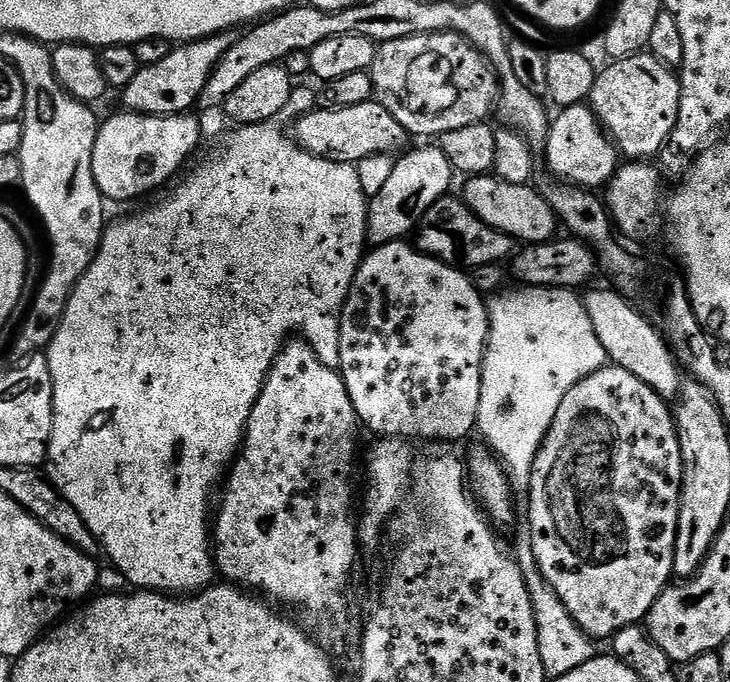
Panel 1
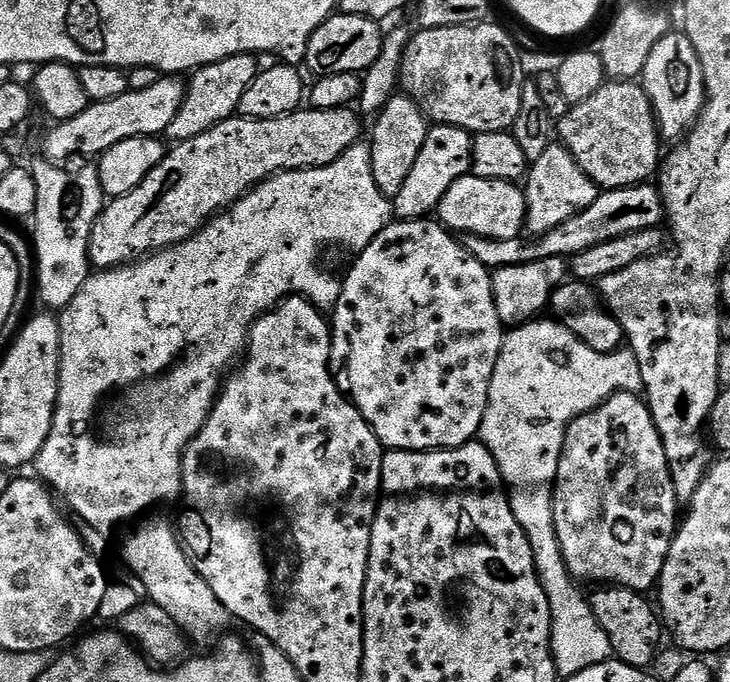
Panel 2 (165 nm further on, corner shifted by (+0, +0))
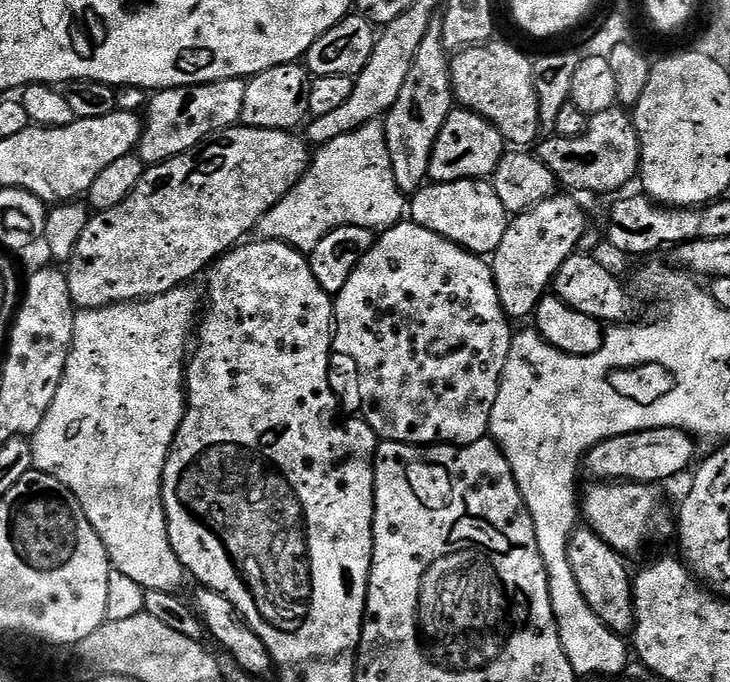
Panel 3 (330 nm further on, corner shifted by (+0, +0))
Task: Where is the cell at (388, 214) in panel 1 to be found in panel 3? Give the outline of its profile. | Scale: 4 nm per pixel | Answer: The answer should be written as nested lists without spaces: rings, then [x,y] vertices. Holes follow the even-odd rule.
[[[453,107],[446,122],[442,122],[442,130],[438,130],[438,138],[430,154],[428,180],[434,184],[445,184],[491,177],[505,151],[506,141],[503,134],[486,118],[476,112],[469,112],[467,108]]]

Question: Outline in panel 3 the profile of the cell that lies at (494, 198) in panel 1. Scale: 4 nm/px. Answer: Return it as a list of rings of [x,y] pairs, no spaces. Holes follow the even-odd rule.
[[[487,179],[445,184],[428,182],[410,200],[411,223],[437,232],[451,244],[457,244],[467,252],[475,252],[481,258],[491,257],[498,250],[498,242],[502,242],[502,234],[506,234],[509,219],[510,213],[506,206],[502,206]]]

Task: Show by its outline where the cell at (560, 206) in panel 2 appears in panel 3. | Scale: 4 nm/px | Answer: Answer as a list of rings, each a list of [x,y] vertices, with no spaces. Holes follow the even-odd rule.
[[[557,194],[538,202],[525,212],[517,212],[508,221],[506,234],[498,242],[498,250],[490,257],[492,277],[504,313],[513,321],[531,317],[540,299],[553,287],[558,270],[566,258],[577,255],[578,246],[585,243],[588,220],[575,195]]]

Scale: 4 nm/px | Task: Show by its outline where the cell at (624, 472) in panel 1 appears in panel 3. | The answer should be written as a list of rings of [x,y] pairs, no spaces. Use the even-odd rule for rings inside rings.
[[[592,482],[582,492],[582,516],[587,527],[593,528],[613,548],[615,552],[631,558],[635,552],[644,548],[647,540],[660,536],[674,520],[668,517],[668,508],[660,497],[660,488],[654,484],[635,484],[633,482]]]

